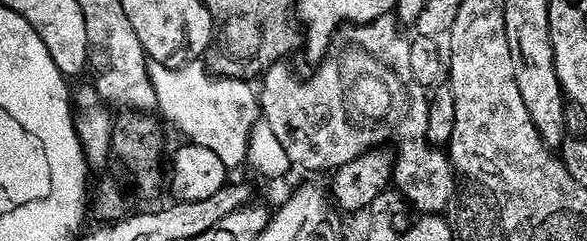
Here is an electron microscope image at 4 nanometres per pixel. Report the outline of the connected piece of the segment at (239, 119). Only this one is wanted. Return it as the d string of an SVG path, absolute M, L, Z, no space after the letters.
M192 61L179 69L173 69L166 63L149 62L148 72L150 81L154 81L154 93L157 104L161 108L168 107L164 111L163 118L173 123L182 134L185 140L191 141L197 147L210 149L210 153L218 153L222 165L229 167L229 170L236 171L247 162L249 153L249 137L253 129L260 121L262 108L259 104L259 96L253 84L241 79L222 79L214 77L207 66L200 61Z

